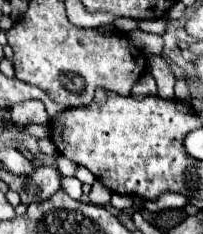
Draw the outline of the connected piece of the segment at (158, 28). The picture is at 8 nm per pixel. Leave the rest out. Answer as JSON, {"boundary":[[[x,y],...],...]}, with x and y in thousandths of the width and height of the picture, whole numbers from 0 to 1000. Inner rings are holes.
{"boundary":[[[680,90],[680,124],[719,132],[719,141],[768,141],[768,150],[798,150],[808,124],[818,124],[818,90]]]}

